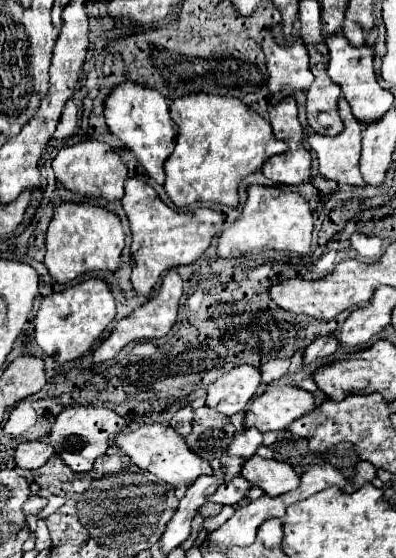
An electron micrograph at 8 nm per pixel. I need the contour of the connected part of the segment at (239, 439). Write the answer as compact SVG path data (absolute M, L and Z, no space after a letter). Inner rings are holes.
M245 429L241 435L235 437L235 441L229 445L227 453L229 453L229 457L249 459L255 455L261 441L263 441L263 435L257 429Z

